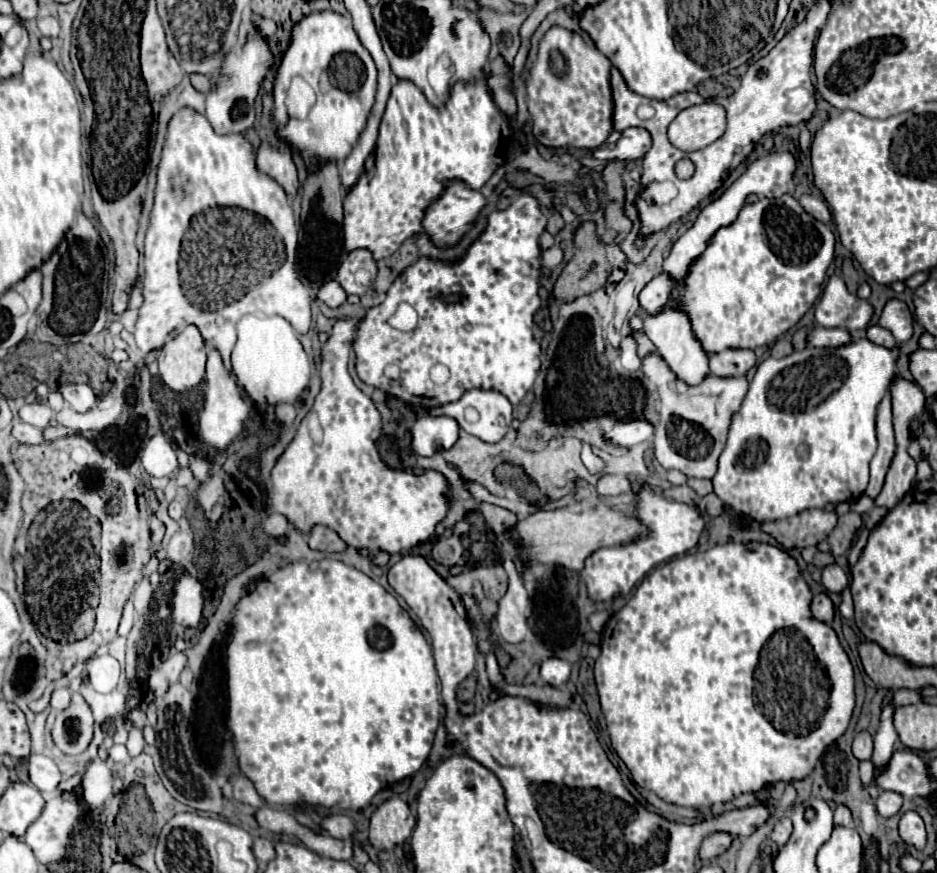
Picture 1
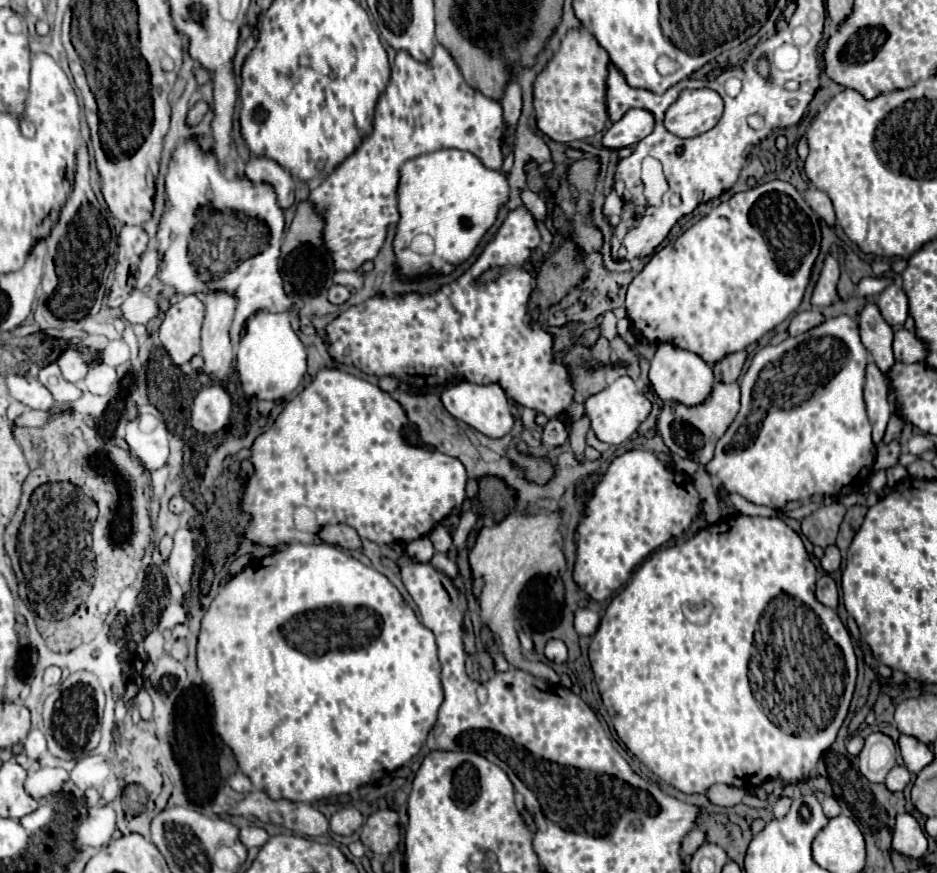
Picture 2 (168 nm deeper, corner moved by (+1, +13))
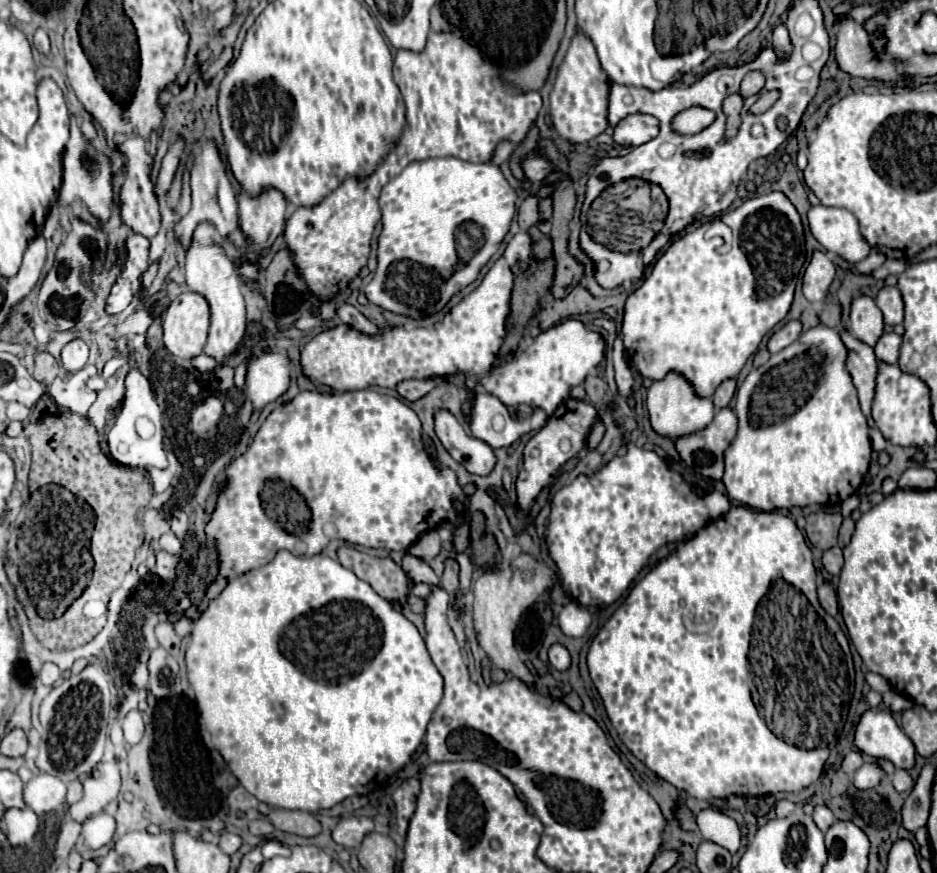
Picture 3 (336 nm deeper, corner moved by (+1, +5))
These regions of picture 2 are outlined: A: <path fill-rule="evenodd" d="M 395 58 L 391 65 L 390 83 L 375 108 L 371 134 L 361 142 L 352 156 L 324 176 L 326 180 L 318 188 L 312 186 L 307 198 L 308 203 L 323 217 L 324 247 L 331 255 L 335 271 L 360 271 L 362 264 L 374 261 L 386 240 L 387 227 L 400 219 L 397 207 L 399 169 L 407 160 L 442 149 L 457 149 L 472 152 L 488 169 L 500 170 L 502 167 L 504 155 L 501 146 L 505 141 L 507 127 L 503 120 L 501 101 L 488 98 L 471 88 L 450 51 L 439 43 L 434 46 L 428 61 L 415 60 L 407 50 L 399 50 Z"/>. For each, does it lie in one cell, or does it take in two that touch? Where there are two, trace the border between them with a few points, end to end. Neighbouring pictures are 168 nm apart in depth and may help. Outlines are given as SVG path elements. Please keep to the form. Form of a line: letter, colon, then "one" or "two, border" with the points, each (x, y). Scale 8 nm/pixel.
A: one

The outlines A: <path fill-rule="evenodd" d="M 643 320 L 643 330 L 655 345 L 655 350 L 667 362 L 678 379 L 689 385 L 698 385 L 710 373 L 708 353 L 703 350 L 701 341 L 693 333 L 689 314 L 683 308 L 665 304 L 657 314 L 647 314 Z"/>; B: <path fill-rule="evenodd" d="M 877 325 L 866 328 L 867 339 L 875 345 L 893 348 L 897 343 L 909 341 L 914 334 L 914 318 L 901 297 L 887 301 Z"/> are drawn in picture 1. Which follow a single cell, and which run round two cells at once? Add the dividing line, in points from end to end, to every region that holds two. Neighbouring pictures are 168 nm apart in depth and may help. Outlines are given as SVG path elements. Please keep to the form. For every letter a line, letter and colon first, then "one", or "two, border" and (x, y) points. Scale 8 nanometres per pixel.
A: one
B: two, border (878, 323), (888, 331), (898, 342)

